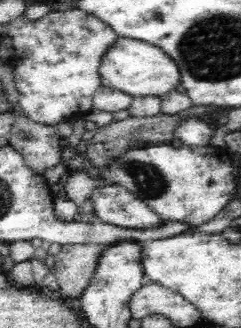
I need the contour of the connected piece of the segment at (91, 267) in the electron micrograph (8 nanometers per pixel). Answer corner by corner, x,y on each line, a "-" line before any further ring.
64,244
54,258
53,272
63,298
78,298
91,286
105,245

